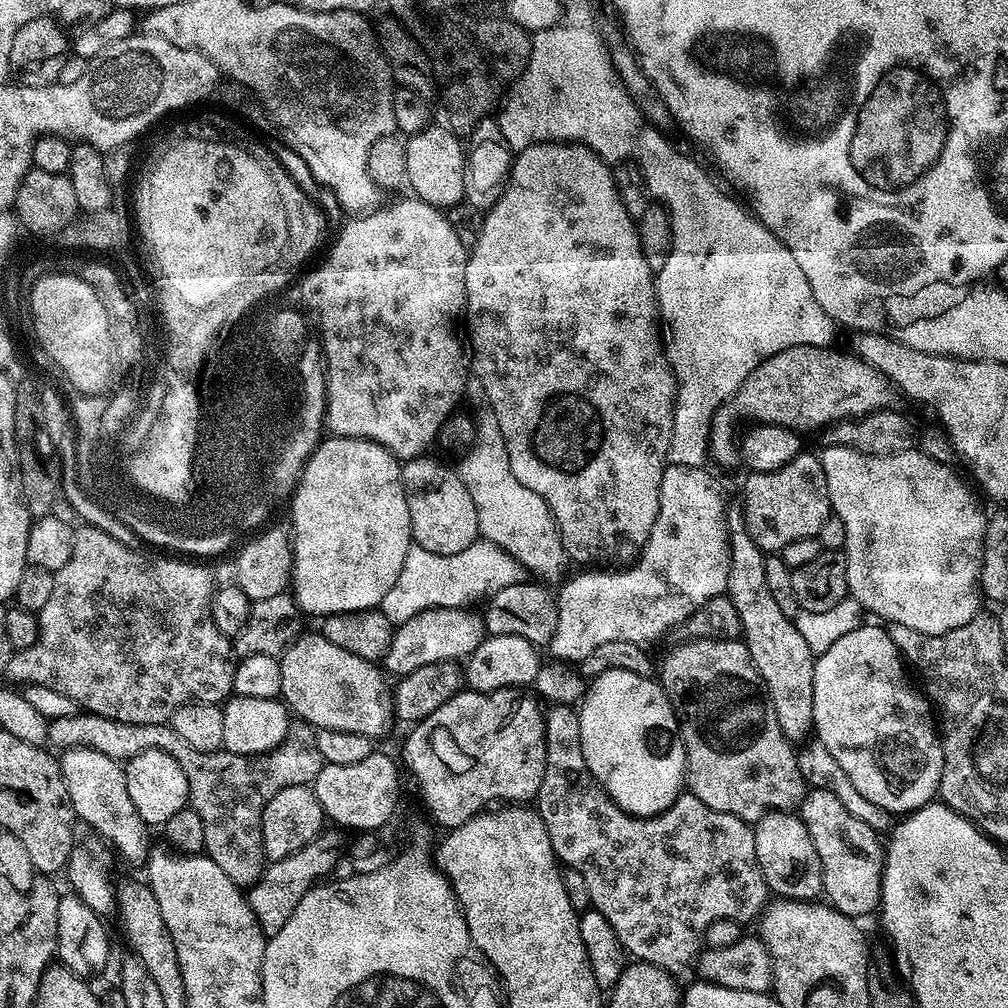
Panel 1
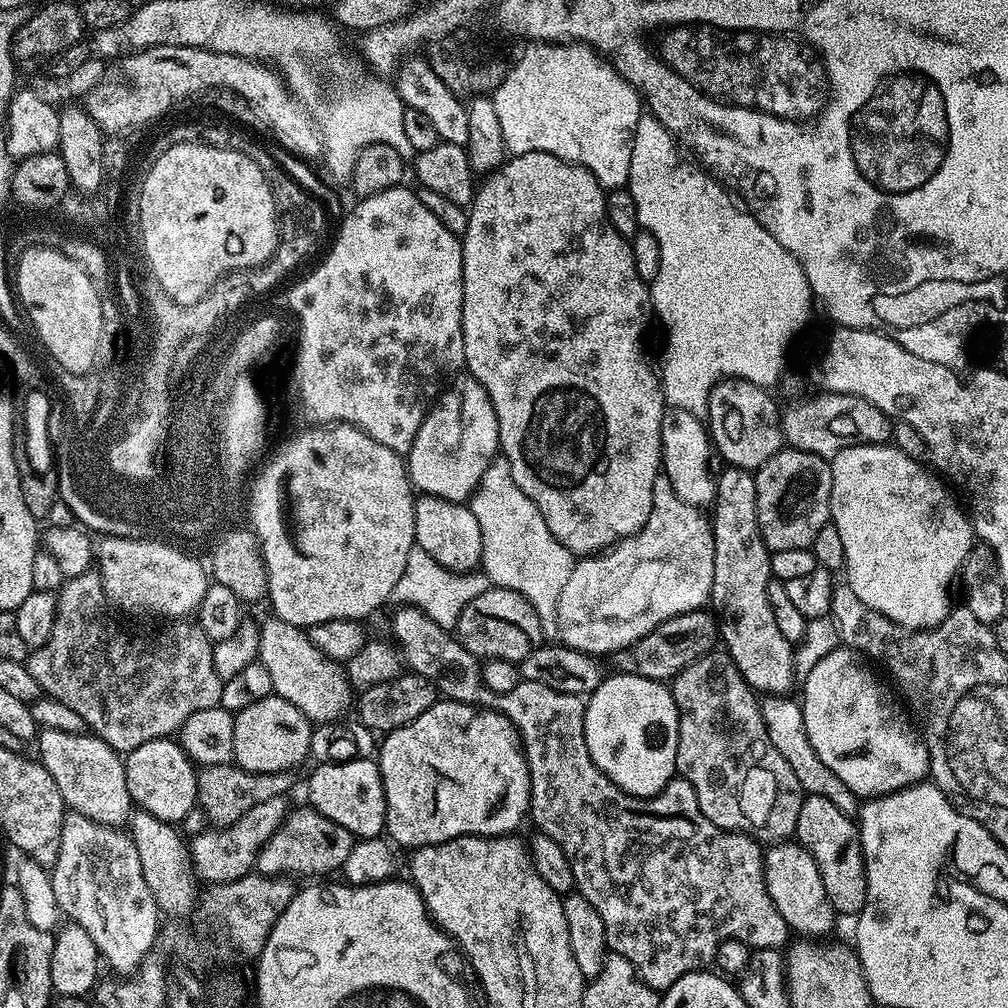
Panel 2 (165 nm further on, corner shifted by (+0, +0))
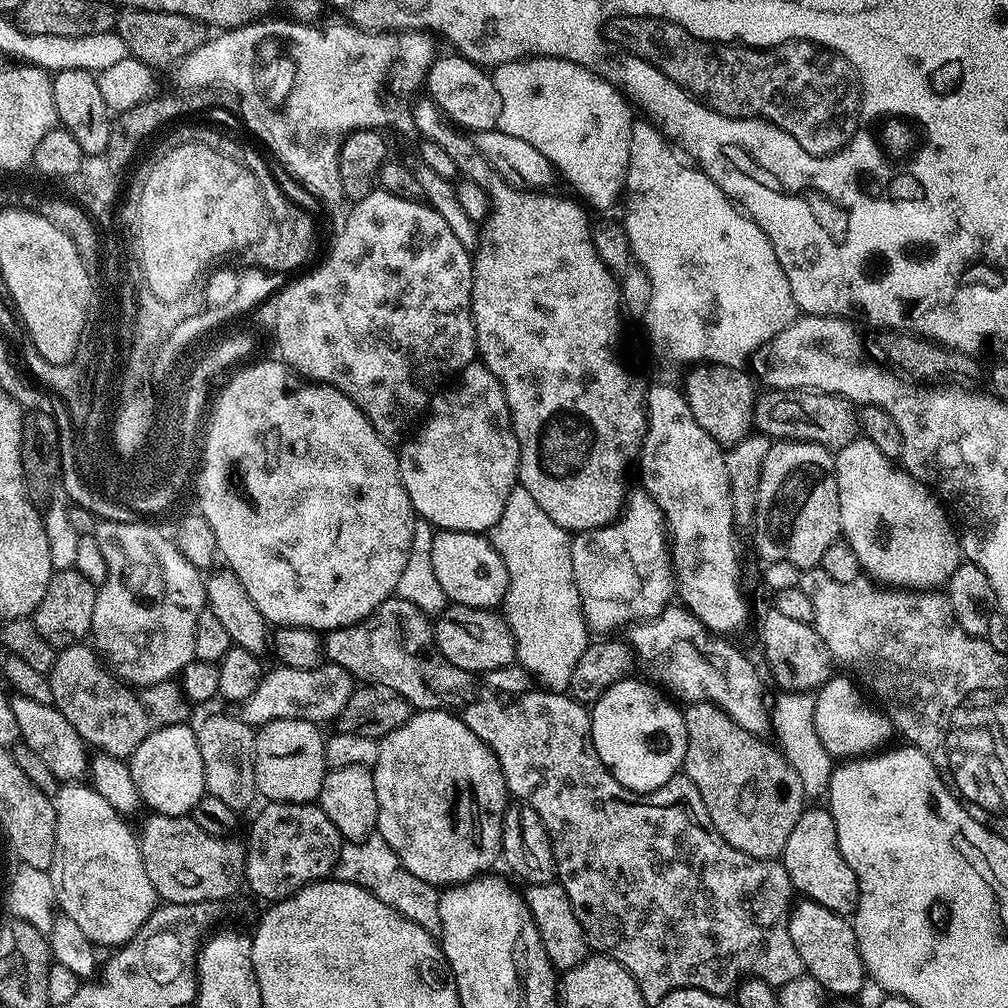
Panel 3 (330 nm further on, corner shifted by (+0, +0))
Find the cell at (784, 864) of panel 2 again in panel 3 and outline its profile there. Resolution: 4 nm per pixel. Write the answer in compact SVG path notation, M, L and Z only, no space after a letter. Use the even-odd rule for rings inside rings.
M800 898L791 905L788 913L788 929L794 942L794 950L804 963L804 971L815 978L825 993L836 998L856 998L866 984L864 963L858 950L855 927L837 912L818 906L818 902Z

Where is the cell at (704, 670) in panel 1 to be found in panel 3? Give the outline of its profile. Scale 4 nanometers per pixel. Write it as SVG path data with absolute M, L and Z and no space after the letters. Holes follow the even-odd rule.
M692 702L683 709L683 713L684 725L686 726L686 754L684 755L682 772L683 775L690 778L690 782L694 782L694 786L698 786L698 794L702 794L702 802L706 806L706 814L710 814L710 822L714 822L714 830L718 830L718 834L722 834L722 838L726 838L726 842L730 842L730 846L734 846L754 858L759 860L777 859L784 851L786 838L790 838L790 830L794 830L794 822L798 822L798 818L804 813L806 807L804 787L798 778L798 774L793 768L788 767L787 760L775 747L772 749L767 744L769 742L767 739L742 730L742 726L738 726L738 722L734 722L734 718L730 718L730 714L726 714L717 704L711 702Z

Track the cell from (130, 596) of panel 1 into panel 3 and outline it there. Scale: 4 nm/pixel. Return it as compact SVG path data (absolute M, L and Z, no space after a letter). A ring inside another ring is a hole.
M81 642L59 649L52 669L46 673L50 682L50 690L54 694L54 706L64 715L66 722L74 726L76 733L84 739L85 745L93 749L96 747L96 750L105 756L128 758L134 750L138 750L138 746L142 746L142 742L146 742L146 738L150 738L150 734L166 726L183 724L189 719L187 716L190 701L179 683L163 680L160 684L133 686L109 671L102 663L97 649L92 646L87 648L86 645L87 643Z

